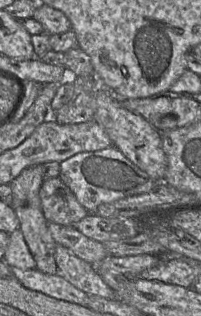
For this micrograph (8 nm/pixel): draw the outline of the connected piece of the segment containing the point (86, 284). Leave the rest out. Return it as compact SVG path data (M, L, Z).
M56 244L55 260L57 275L63 277L88 295L106 299L118 299L116 292L108 286L93 265L74 255L66 247Z

